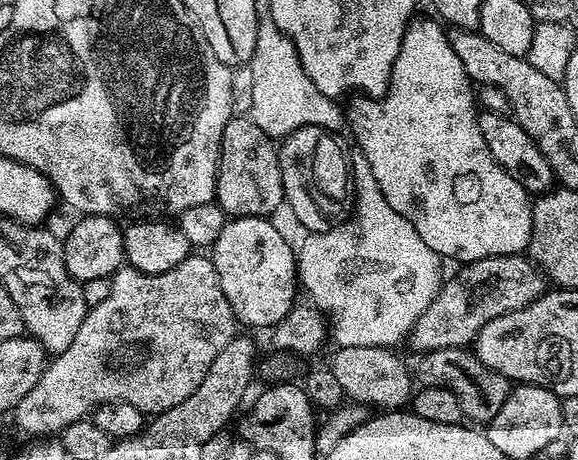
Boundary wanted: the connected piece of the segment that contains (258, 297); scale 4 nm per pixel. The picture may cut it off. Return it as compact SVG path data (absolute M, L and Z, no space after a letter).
M233 217L225 220L222 235L210 247L222 295L230 303L241 326L271 330L297 304L298 270L296 253L288 241L271 225L268 217Z

